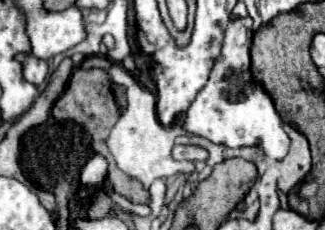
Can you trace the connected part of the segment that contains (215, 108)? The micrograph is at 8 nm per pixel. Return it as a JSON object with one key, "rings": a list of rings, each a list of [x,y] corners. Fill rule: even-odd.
{"rings":[[[236,17],[228,23],[224,33],[224,45],[220,57],[214,61],[208,83],[198,93],[194,103],[186,111],[182,123],[184,131],[222,143],[226,147],[258,147],[268,159],[284,159],[290,139],[282,129],[282,119],[272,103],[272,97],[260,87],[250,69],[250,45],[252,45],[252,19]]]}

